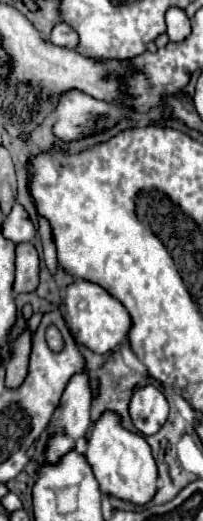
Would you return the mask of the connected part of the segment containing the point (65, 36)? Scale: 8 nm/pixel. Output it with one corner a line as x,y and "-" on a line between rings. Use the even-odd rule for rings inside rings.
59,23
55,25
55,29
49,35
49,41
59,45
59,47
69,47
75,49
79,45
79,35
75,29
71,29
67,23

